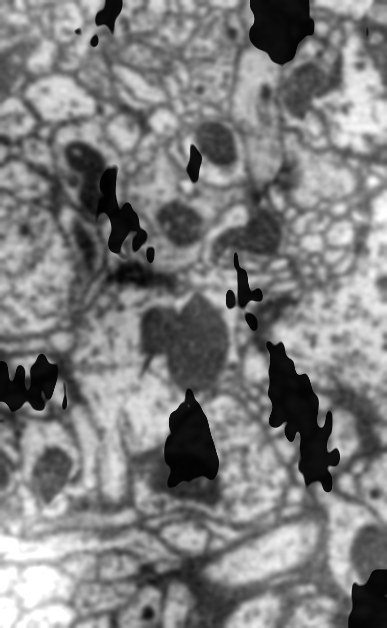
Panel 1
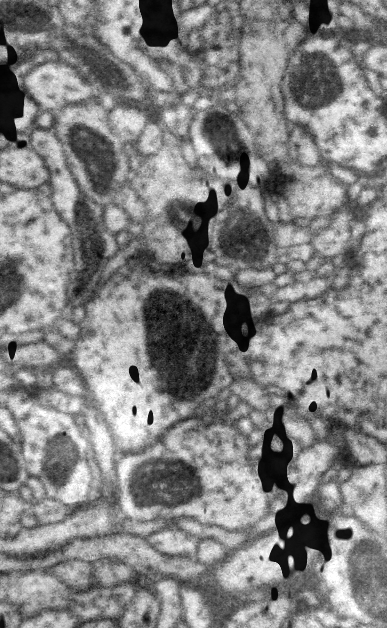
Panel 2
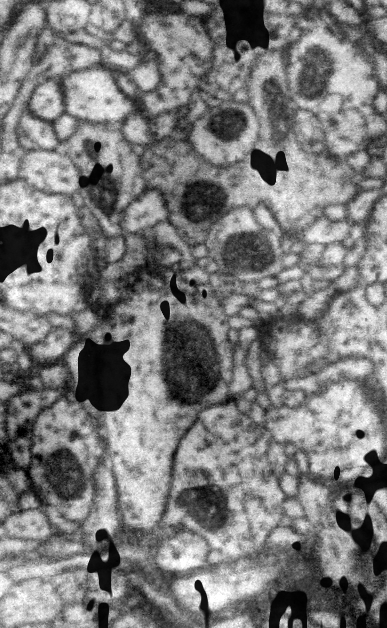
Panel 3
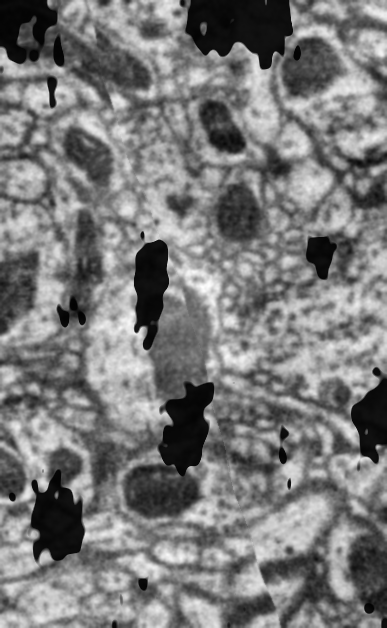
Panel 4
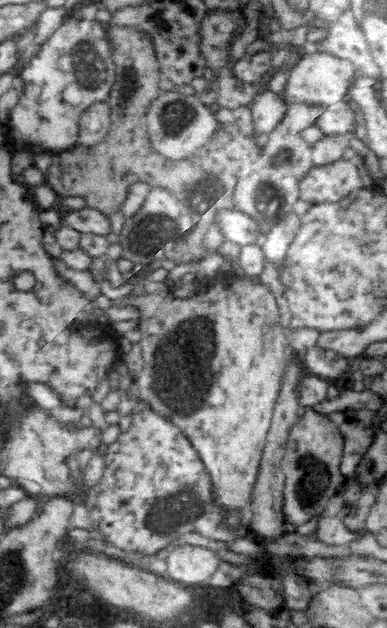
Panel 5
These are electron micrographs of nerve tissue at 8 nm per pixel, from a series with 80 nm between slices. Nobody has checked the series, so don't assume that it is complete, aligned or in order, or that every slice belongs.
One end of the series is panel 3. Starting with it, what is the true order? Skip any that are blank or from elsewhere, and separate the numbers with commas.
3, 5, 1, 2, 4

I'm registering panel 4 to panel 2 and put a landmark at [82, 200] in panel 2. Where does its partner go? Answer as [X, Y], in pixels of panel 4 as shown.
[86, 214]

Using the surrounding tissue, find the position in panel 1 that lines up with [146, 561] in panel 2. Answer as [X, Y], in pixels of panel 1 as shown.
[153, 550]

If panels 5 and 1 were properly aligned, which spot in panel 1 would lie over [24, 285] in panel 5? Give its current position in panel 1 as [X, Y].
[384, 285]

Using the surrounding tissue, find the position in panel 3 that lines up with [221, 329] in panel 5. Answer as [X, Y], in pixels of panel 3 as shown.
[150, 318]

